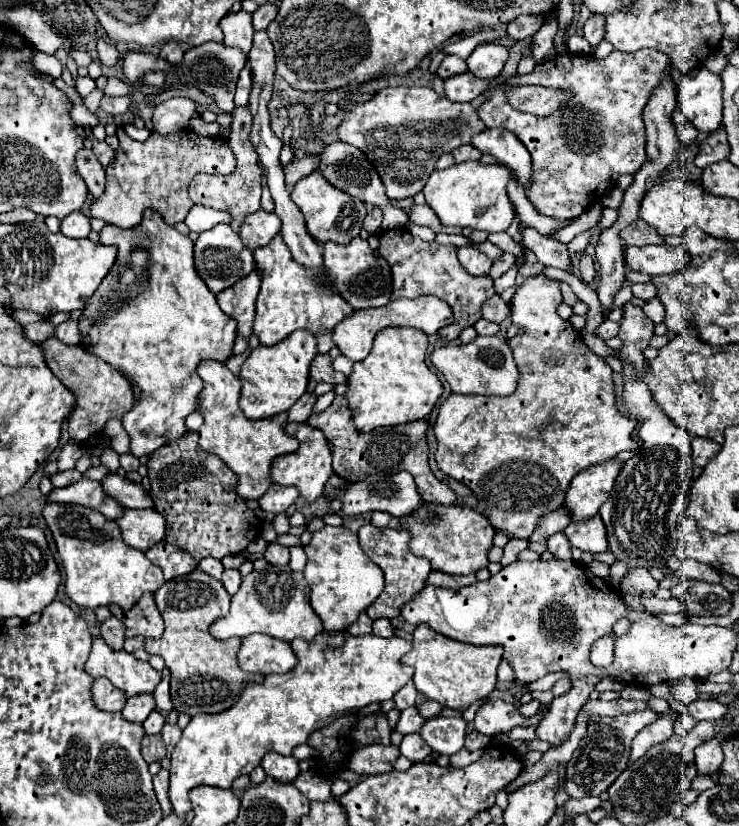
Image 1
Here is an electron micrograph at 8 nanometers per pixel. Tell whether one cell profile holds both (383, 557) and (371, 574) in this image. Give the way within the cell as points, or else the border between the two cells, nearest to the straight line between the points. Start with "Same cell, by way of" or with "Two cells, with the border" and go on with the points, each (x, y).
Two cells, with the border (357, 534), (361, 550), (368, 555), (371, 562), (374, 562), (382, 569), (385, 577), (383, 591), (378, 599), (366, 609), (366, 612)

